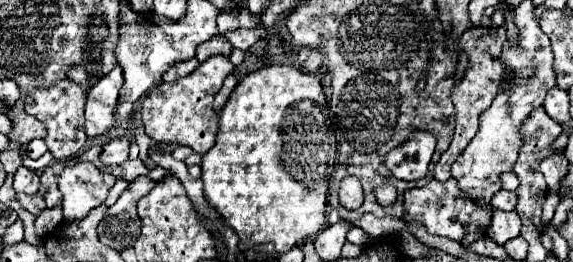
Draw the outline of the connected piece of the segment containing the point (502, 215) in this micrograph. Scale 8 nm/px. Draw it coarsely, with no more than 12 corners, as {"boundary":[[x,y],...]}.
{"boundary":[[493,211],[487,235],[497,245],[519,237],[515,211]]}

